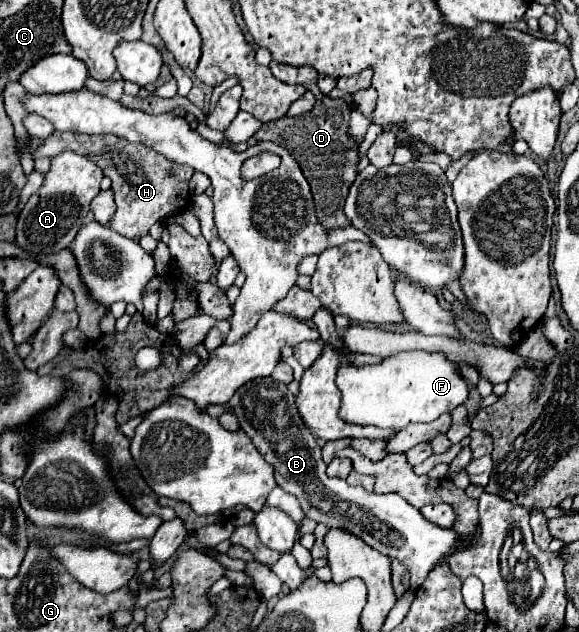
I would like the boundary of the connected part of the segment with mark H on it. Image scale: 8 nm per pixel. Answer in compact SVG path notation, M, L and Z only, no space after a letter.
M53 132L45 140L39 140L35 136L29 136L27 142L17 140L19 156L23 152L29 152L29 154L33 154L33 158L41 158L41 156L53 158L53 156L57 156L63 150L71 150L75 154L87 156L89 160L93 160L103 170L105 176L111 178L111 182L113 182L111 190L115 194L115 204L117 204L117 214L111 220L111 228L115 232L127 236L127 238L141 238L141 236L145 236L149 232L149 228L157 220L163 220L169 212L177 212L177 210L183 210L187 206L187 182L193 176L193 168L177 166L171 160L167 160L163 154L159 154L159 152L155 152L155 150L143 146L143 144L133 144L133 142L127 142L125 138L111 136L111 134L109 136L87 136L87 134L75 134L75 132Z

